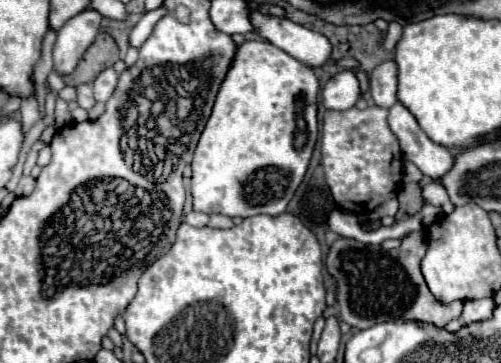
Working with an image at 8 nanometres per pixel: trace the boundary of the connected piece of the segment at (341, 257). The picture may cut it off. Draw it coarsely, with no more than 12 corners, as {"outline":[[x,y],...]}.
{"outline":[[424,231],[384,251],[338,239],[326,267],[340,319],[446,327],[462,301],[440,303],[420,261]]}

